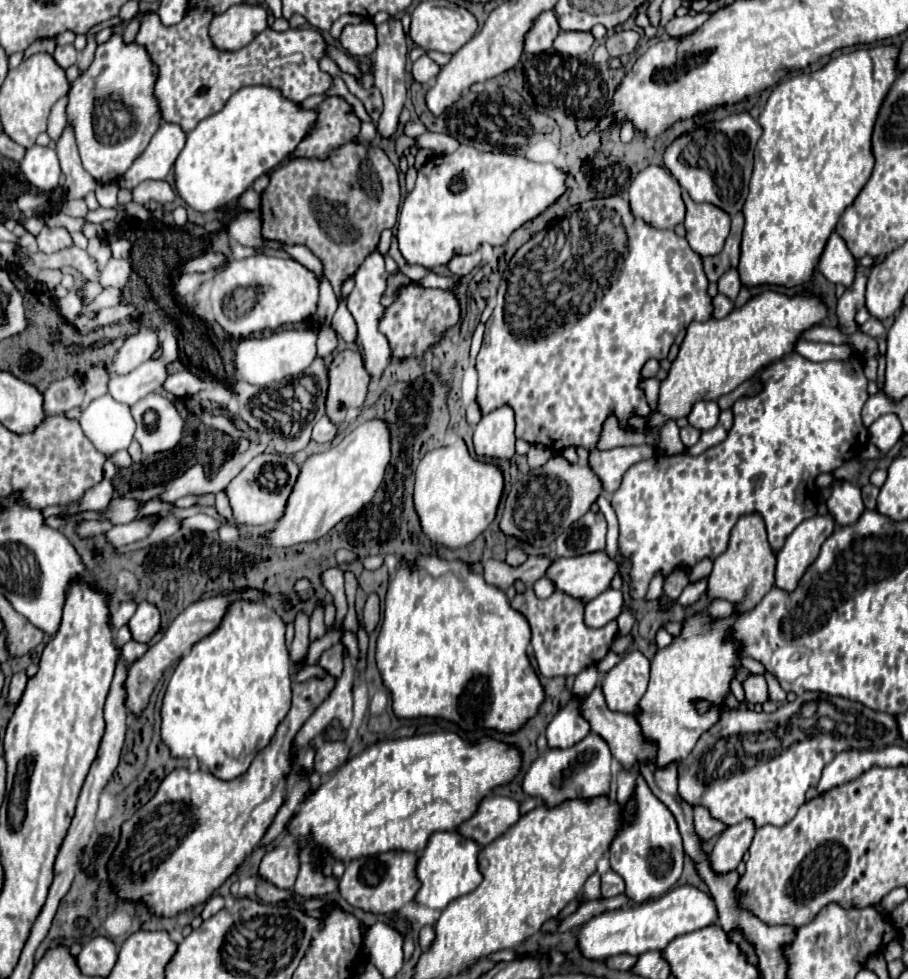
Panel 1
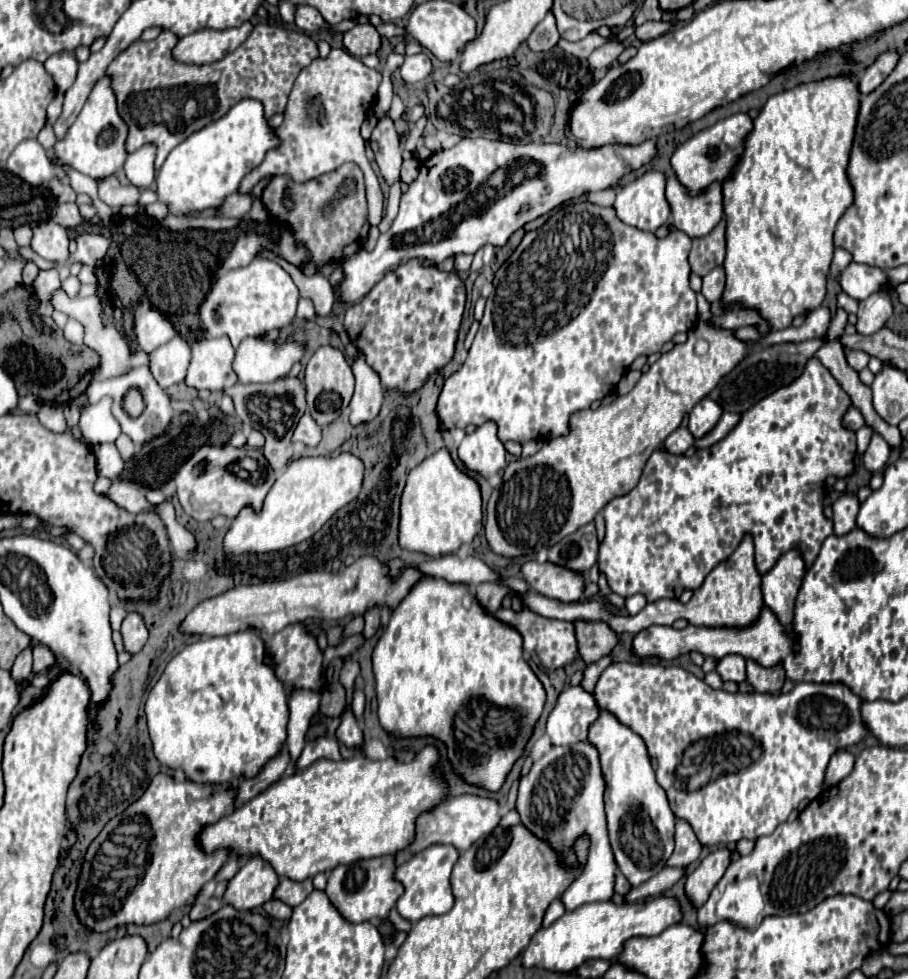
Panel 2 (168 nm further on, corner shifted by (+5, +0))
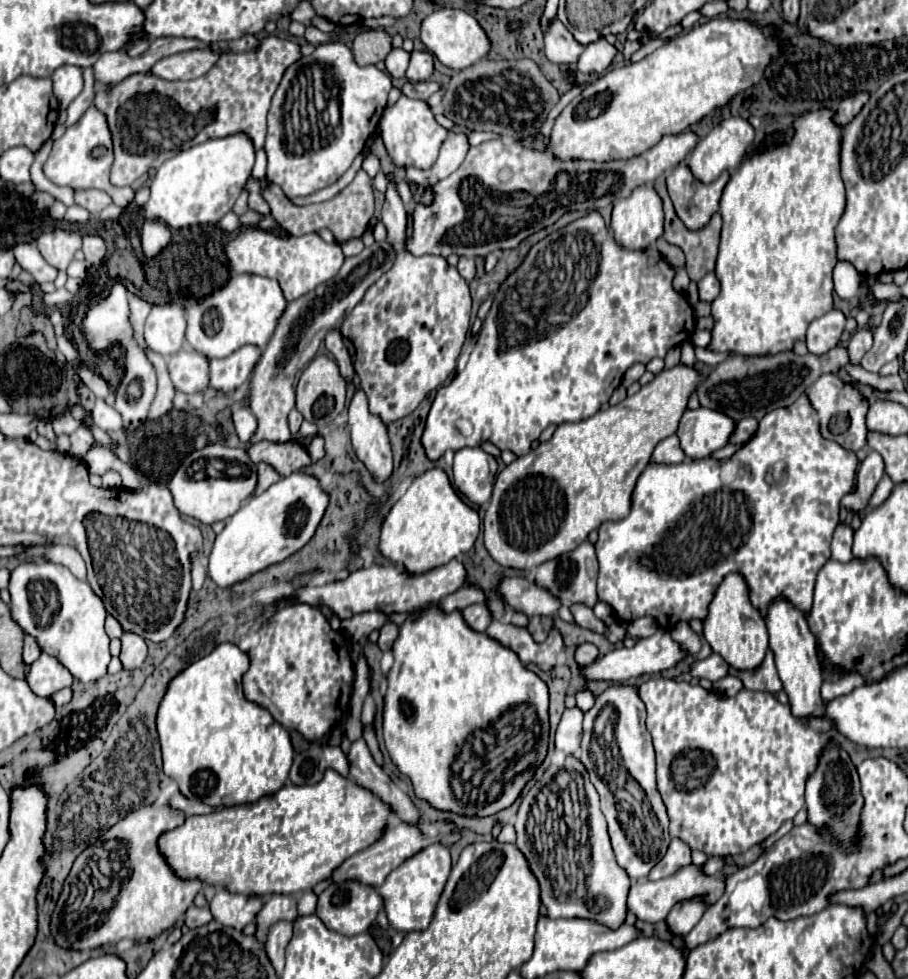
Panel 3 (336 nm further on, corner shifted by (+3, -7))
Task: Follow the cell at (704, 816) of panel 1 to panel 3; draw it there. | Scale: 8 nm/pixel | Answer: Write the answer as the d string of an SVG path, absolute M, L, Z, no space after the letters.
M673 839L667 853L665 853L665 857L649 873L649 879L657 881L661 877L675 875L677 871L681 871L687 865L691 865L691 847L681 839Z

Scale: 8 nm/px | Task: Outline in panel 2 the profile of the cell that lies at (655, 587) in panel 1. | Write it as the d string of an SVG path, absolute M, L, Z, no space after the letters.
M635 594L635 596L631 596L629 600L627 600L627 612L631 614L631 616L635 616L635 614L639 614L643 608L645 608L645 604L647 604L647 600L641 596L641 594Z

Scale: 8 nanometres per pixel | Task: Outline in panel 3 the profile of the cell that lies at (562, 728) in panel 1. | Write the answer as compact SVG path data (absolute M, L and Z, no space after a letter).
M579 707L565 709L559 727L555 731L555 747L563 753L577 753L581 747L581 723L583 711Z

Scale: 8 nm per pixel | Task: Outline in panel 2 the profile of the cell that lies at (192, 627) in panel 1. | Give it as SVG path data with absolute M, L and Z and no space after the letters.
M361 556L351 566L339 572L305 572L289 580L275 580L257 586L235 586L215 598L203 600L181 624L183 632L203 636L225 636L241 630L257 630L273 634L293 622L319 620L341 620L367 612L367 608L389 608L393 610L409 590L423 578L417 568L403 568L397 578L389 578L389 566L375 556Z

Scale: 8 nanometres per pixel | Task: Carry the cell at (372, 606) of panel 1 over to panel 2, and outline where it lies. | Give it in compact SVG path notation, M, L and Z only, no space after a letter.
M371 608L371 610L365 612L365 630L363 630L363 636L365 638L373 638L377 630L379 630L379 608Z

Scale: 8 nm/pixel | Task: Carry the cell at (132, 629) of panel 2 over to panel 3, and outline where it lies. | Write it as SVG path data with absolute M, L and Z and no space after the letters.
M125 631L121 635L121 663L125 669L137 669L147 657L147 643L141 635Z

